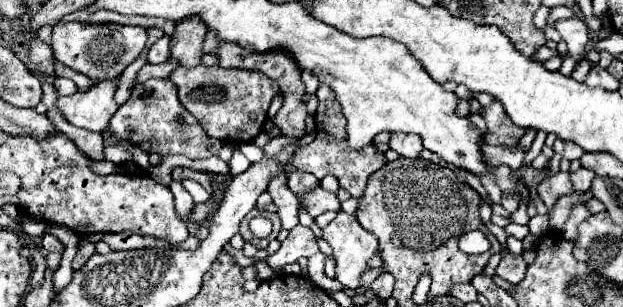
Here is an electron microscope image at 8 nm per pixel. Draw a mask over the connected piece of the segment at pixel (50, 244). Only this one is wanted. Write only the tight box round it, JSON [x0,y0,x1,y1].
[42,235,64,253]

